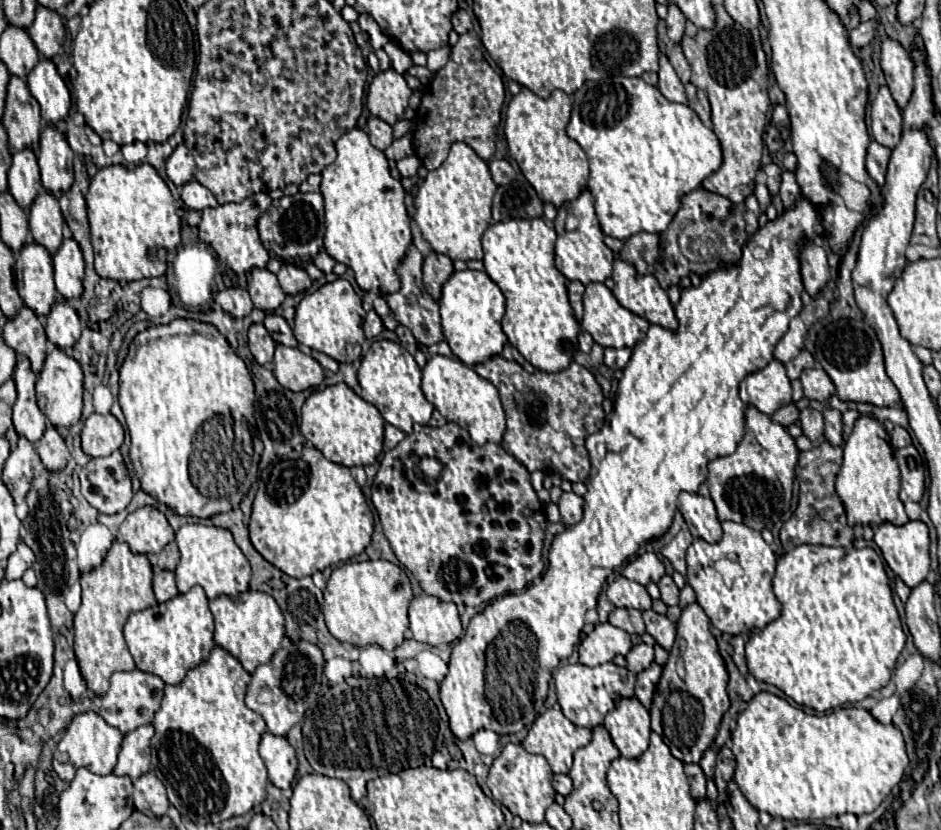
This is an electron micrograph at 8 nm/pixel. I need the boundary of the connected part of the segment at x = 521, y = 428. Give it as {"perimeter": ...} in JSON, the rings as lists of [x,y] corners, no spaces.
{"perimeter":[[[494,356],[474,366],[474,370],[500,392],[508,426],[502,438],[506,452],[526,466],[528,472],[552,470],[568,482],[584,482],[588,478],[590,462],[584,440],[604,424],[602,388],[590,370],[578,362],[570,362],[570,366],[560,372],[536,370],[528,374],[518,362],[510,362],[502,356]]]}

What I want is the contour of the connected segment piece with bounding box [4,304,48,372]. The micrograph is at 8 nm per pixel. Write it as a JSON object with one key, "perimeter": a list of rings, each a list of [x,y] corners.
{"perimeter":[[[26,304],[4,326],[4,342],[10,348],[14,348],[16,354],[24,354],[26,358],[30,358],[34,372],[42,370],[48,338],[40,322],[40,316]]]}

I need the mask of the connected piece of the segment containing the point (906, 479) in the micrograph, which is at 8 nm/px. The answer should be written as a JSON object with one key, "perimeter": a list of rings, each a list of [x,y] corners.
{"perimeter":[[[906,446],[894,452],[900,472],[902,472],[902,488],[900,498],[920,502],[924,494],[924,458],[918,454],[914,446]]]}

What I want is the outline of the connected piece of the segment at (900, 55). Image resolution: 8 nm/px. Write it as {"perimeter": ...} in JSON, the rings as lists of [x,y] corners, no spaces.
{"perimeter":[[[884,38],[880,44],[880,66],[886,74],[886,82],[896,104],[904,108],[910,100],[912,86],[914,86],[914,80],[912,80],[914,64],[910,54],[900,42],[892,38]]]}

